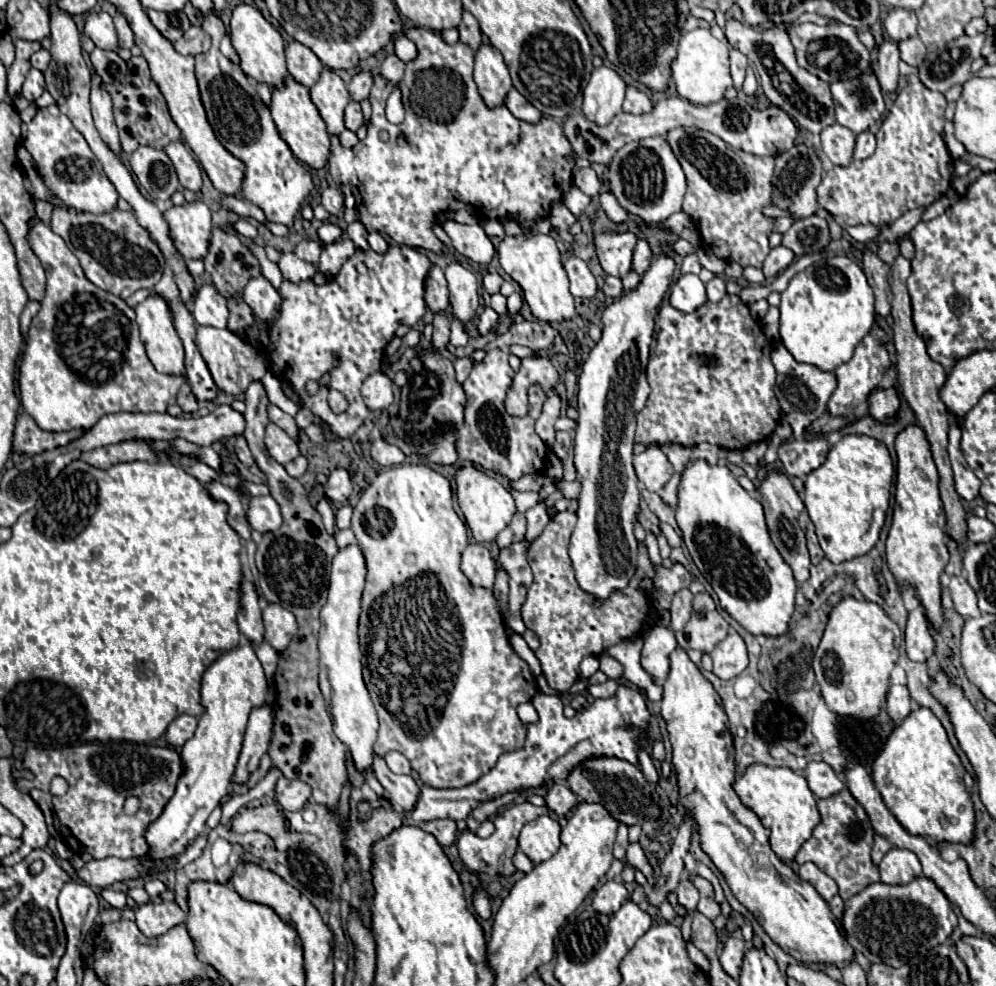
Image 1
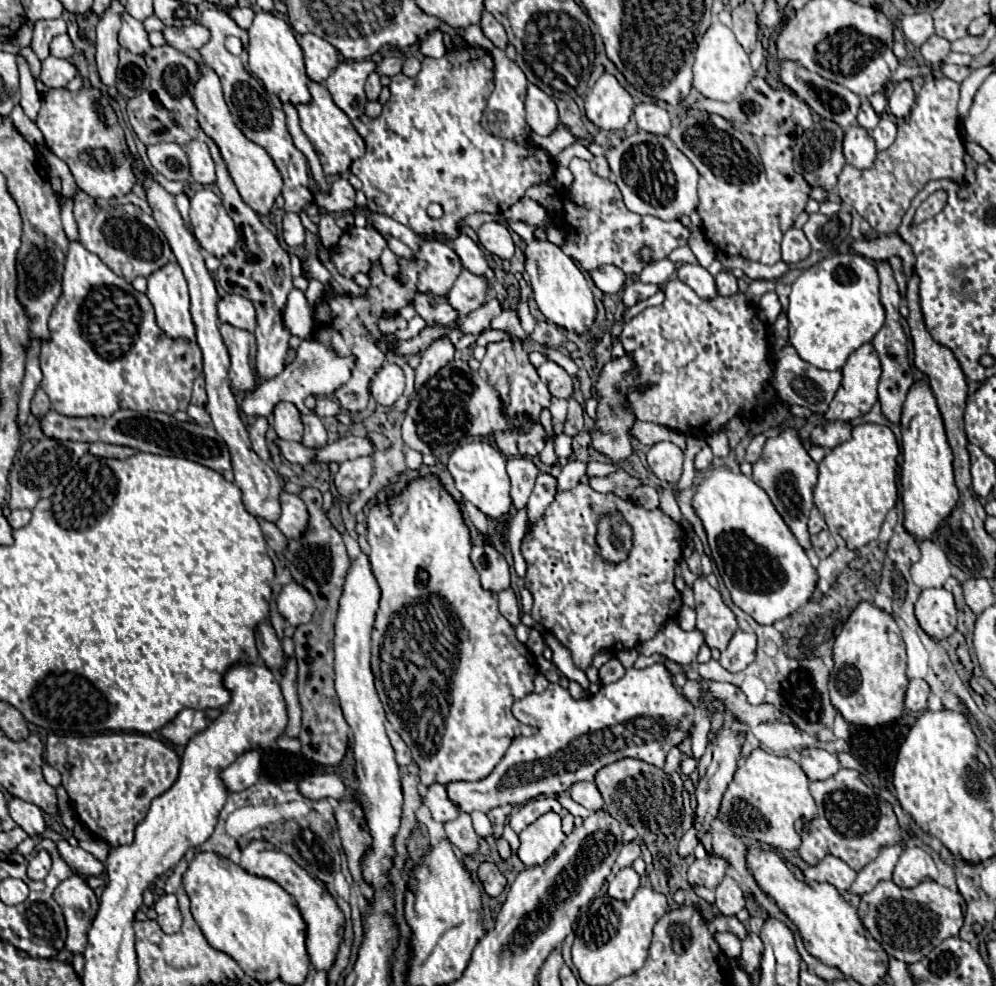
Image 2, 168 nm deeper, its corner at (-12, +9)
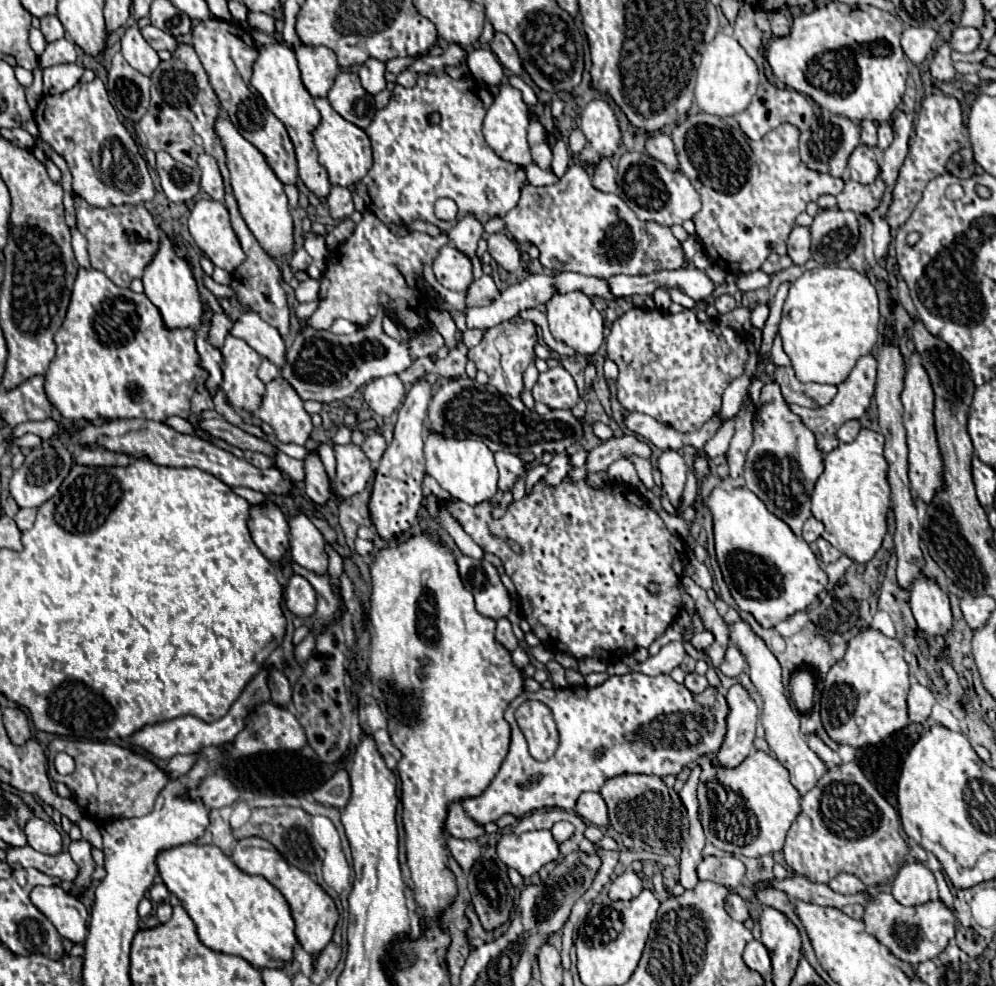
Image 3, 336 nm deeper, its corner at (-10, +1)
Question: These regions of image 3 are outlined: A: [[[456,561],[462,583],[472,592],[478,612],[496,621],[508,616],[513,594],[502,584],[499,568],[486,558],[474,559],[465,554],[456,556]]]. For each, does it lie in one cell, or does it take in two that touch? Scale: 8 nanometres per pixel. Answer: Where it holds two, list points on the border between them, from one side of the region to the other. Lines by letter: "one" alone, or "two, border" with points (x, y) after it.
A: one

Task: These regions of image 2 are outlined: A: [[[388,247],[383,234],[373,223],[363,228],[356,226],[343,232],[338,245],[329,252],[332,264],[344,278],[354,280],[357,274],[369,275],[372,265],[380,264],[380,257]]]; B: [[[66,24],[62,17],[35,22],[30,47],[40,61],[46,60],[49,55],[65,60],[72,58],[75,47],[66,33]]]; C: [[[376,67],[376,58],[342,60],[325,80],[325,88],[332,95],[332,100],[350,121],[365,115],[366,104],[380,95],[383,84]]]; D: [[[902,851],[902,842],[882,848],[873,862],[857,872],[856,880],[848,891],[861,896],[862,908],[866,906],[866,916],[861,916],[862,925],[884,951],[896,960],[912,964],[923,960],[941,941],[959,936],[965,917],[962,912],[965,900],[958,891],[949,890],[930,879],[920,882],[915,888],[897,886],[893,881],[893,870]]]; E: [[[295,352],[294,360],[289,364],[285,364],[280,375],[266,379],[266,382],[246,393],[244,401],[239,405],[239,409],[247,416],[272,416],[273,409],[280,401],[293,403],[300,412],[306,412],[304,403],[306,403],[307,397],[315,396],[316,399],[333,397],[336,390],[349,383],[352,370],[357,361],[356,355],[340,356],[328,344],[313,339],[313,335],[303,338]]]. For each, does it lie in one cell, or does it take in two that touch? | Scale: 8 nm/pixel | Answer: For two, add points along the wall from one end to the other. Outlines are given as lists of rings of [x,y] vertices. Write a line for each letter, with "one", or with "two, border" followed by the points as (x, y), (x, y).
A: one
B: two, border (65, 33), (56, 35), (49, 42), (49, 54)
C: two, border (374, 71), (365, 79), (364, 83), (364, 93), (368, 101)
D: two, border (892, 879), (880, 881), (869, 891), (860, 895)
E: one

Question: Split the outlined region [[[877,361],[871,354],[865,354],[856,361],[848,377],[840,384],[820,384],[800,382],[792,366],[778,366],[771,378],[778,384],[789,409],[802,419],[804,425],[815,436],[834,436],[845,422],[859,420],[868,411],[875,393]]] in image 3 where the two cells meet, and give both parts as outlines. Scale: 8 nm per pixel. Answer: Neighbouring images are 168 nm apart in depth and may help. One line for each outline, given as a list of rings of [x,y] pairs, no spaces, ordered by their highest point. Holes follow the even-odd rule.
[[[865,354],[856,361],[848,377],[837,384],[837,393],[833,400],[822,408],[809,409],[796,404],[790,404],[789,409],[802,419],[804,425],[815,434],[815,436],[834,436],[836,431],[842,427],[845,422],[850,420],[859,420],[868,411],[873,401],[875,393],[875,383],[877,378],[877,361],[871,354]]]
[[[778,366],[771,378],[778,384],[788,405],[796,404],[804,408],[822,408],[830,403],[837,393],[837,385],[800,382],[792,366]]]

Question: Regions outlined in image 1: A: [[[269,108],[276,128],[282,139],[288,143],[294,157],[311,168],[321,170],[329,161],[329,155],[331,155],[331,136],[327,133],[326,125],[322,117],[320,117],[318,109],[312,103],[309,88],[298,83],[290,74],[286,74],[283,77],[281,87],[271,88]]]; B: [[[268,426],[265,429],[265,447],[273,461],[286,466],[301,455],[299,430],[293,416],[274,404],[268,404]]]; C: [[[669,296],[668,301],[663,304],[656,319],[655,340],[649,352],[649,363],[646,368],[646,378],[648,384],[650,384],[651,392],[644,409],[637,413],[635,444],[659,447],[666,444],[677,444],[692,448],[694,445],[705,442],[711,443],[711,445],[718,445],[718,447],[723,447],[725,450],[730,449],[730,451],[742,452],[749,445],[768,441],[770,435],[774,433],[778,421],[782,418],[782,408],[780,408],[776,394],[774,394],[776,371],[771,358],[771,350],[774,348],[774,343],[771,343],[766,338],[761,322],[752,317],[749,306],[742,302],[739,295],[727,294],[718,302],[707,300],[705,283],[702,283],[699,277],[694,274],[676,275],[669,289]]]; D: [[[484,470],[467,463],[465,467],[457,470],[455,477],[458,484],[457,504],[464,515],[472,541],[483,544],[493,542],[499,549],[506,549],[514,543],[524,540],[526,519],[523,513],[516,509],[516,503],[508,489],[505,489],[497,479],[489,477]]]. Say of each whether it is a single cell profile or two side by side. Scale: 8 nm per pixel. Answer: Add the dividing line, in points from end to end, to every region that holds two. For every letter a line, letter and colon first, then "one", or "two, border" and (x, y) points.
A: one
B: two, border (269, 422), (279, 426), (298, 442)
C: two, border (706, 299), (690, 312), (684, 312), (666, 303)
D: two, border (519, 512), (495, 537), (495, 540)

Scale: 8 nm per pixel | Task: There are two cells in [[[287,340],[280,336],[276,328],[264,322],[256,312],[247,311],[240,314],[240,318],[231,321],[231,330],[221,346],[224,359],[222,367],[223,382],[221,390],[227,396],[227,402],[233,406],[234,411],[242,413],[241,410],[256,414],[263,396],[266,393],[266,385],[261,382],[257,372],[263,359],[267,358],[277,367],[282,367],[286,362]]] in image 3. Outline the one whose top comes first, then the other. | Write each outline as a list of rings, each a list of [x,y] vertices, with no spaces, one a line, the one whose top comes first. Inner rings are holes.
[[[247,311],[240,314],[240,318],[231,321],[229,335],[241,338],[256,350],[260,357],[267,358],[277,367],[282,367],[286,362],[287,340],[280,336],[276,328],[264,322],[256,312]]]
[[[232,335],[224,339],[221,352],[224,359],[221,390],[226,393],[227,402],[234,411],[256,414],[266,393],[266,385],[257,375],[263,357],[244,340]]]

